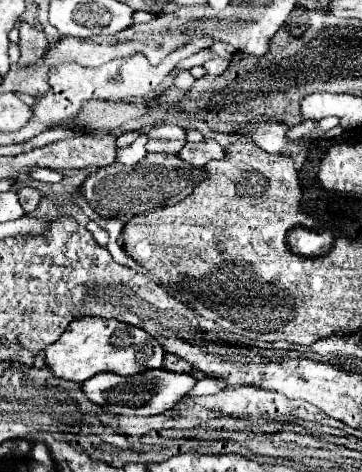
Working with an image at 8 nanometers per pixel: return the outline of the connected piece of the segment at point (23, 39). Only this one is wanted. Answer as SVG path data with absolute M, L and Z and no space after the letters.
M22 22L19 26L18 47L22 51L20 66L31 67L47 50L48 39L44 32Z

